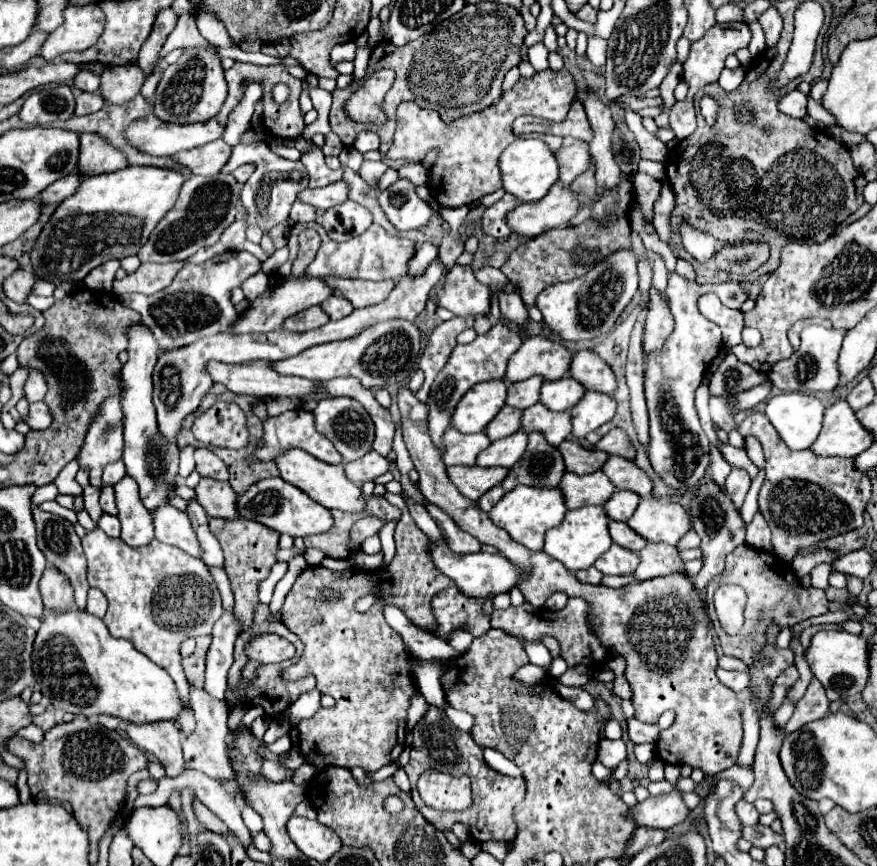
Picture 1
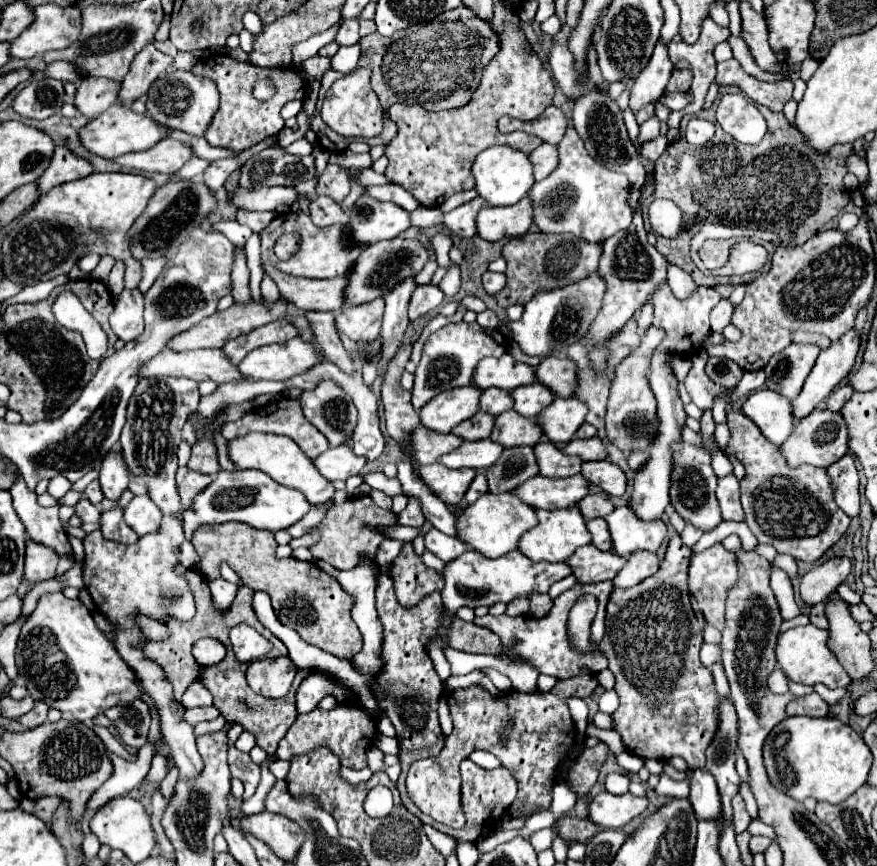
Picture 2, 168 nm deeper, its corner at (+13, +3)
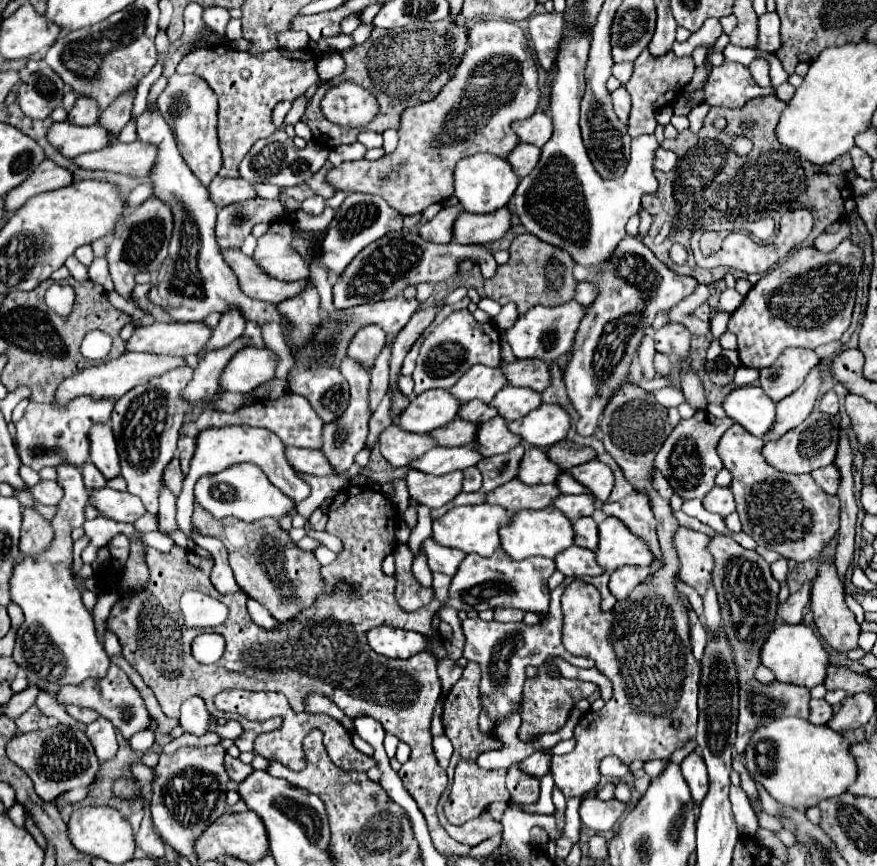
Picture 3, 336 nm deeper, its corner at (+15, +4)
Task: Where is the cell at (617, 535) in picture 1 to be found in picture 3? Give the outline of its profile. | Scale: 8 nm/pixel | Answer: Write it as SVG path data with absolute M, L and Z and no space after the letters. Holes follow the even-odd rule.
M581 517L573 523L575 527L575 545L579 543L599 543L599 531L597 531L597 523L593 521L593 517Z

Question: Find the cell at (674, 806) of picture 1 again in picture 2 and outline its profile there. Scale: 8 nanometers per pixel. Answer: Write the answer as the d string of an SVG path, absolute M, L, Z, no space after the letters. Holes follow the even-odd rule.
M603 790L589 804L589 820L597 826L617 830L635 816L643 814L647 810L647 804L647 798L639 798L633 794L615 796Z

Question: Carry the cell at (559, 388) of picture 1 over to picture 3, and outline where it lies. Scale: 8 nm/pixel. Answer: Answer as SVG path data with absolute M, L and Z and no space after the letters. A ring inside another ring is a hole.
M503 387L491 401L493 407L499 409L499 415L507 421L515 421L525 417L525 413L537 409L541 405L541 395L537 391L529 391L525 387Z

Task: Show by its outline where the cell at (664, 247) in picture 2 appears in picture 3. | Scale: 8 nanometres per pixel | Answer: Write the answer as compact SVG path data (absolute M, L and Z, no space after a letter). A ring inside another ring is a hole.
M761 97L747 101L741 109L719 109L713 107L709 115L705 117L705 125L699 133L693 133L689 129L679 133L679 139L669 141L665 139L661 143L663 149L669 149L677 155L677 165L669 171L655 171L655 177L659 181L659 189L653 195L645 195L641 201L641 207L651 213L653 225L649 229L649 235L643 239L643 243L655 253L657 259L661 259L667 267L681 273L695 273L693 263L691 265L675 265L669 257L669 249L675 243L689 241L683 239L683 231L695 231L695 227L709 225L713 221L757 221L771 217L775 223L779 223L781 215L785 211L795 209L811 209L813 215L819 221L831 223L841 219L847 213L853 211L855 203L853 197L845 197L839 189L839 183L845 181L845 175L851 165L849 153L837 157L833 161L833 169L813 165L811 161L803 159L799 153L783 147L775 135L775 127L779 123L779 117L787 103L783 103L777 97ZM717 117L727 117L727 127L719 131L713 123ZM741 117L753 117L755 129L745 131L741 127ZM733 137L747 137L753 141L753 149L747 155L737 155L731 147Z

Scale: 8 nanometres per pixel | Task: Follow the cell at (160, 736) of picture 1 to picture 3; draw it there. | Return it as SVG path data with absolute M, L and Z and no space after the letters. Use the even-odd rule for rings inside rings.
M111 665L109 669L109 675L105 679L87 679L83 685L77 685L77 687L61 687L59 695L57 695L57 701L61 705L65 703L77 703L79 707L91 707L95 709L101 717L109 719L125 739L131 739L135 733L139 731L145 731L149 729L151 725L151 715L149 711L145 709L145 703L139 695L139 691L135 689L135 685L129 681L127 673L123 669L119 669L117 665Z

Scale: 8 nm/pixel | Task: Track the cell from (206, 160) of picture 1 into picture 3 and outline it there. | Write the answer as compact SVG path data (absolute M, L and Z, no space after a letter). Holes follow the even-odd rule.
M115 141L111 147L101 151L91 151L73 159L83 169L101 169L117 171L131 177L147 177L157 163L157 147L151 143L133 143Z

